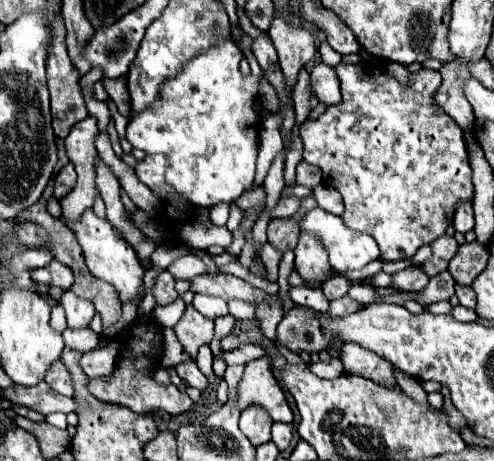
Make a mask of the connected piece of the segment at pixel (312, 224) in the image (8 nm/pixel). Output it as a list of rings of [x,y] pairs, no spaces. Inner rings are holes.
[[[312,208],[308,210],[300,220],[298,220],[298,228],[300,232],[308,232],[308,234],[314,234],[316,238],[320,238],[324,250],[328,252],[328,262],[332,266],[334,272],[352,272],[352,270],[360,270],[364,268],[368,262],[376,260],[378,258],[378,244],[374,242],[372,236],[364,234],[364,232],[356,232],[356,230],[350,230],[344,226],[344,222],[340,220],[340,216],[332,214],[332,212],[326,212],[322,208]]]

